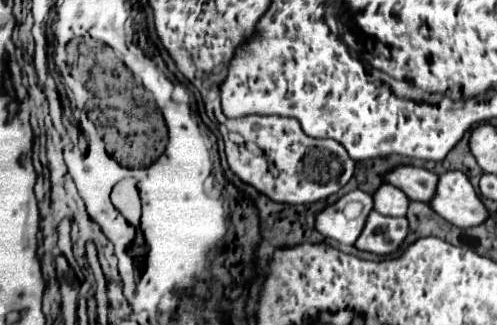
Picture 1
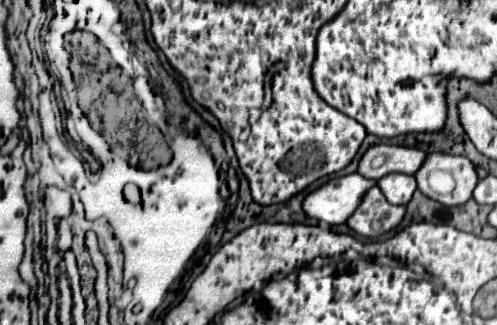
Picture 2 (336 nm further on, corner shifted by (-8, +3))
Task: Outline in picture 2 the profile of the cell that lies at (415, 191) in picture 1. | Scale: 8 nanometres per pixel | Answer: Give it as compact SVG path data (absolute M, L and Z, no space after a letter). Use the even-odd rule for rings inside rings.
M376 144L370 146L358 164L358 174L370 180L380 180L386 174L402 172L402 174L416 174L416 170L424 162L424 152L418 148L406 146L390 146L390 144Z

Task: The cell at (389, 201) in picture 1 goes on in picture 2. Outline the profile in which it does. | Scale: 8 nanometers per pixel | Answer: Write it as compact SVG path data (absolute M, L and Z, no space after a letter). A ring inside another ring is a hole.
M388 174L388 176L380 178L378 186L384 192L388 202L408 204L416 190L416 178L408 176L408 174Z

